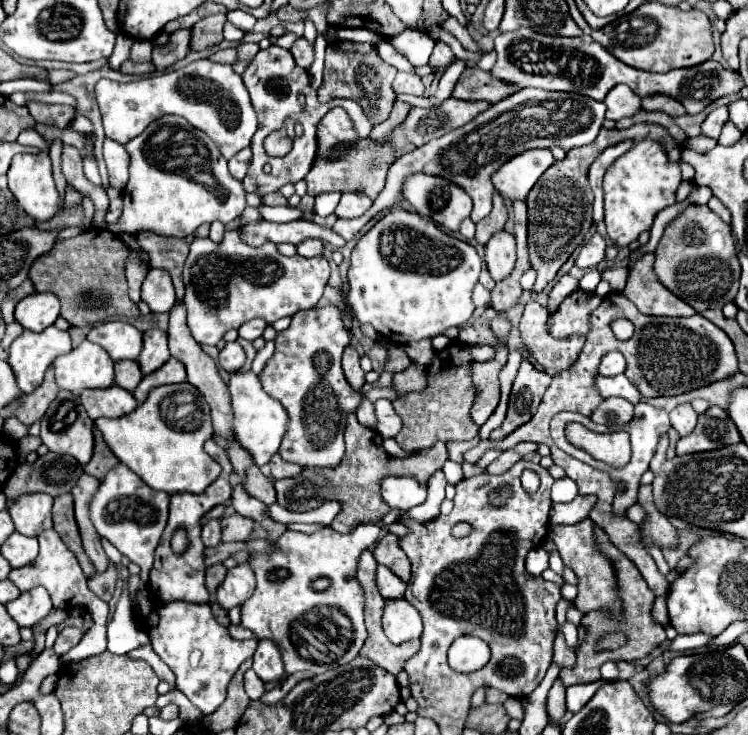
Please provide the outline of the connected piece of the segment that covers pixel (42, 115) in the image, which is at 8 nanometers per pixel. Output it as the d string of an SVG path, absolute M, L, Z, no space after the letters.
M27 101L27 109L35 121L55 125L55 127L69 127L75 109L69 105L47 105L41 101Z

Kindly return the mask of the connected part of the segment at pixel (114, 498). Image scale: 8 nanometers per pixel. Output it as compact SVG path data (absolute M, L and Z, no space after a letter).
M119 463L115 469L111 469L105 479L101 481L99 491L95 493L91 501L91 521L97 529L97 533L105 539L109 539L123 555L127 555L133 563L141 567L141 579L143 587L135 601L135 615L145 617L153 609L153 595L149 593L149 569L153 565L153 553L159 545L161 533L167 523L167 511L169 511L169 495L157 489L151 489L139 475L135 475L129 467Z

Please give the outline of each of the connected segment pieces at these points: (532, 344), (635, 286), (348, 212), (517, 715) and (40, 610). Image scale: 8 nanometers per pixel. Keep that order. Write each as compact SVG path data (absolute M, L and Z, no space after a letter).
M535 301L529 302L523 311L519 331L521 331L525 351L539 365L543 365L545 373L553 377L559 371L565 371L567 367L571 367L571 363L575 363L585 343L585 337L573 335L562 340L549 337L545 333L545 315L549 315L549 311L540 311L544 309L546 308Z
M649 253L629 269L629 279L623 295L631 299L641 313L647 315L693 317L697 311L659 283L657 275L653 273L653 259L655 255Z
M343 193L341 195L341 201L335 209L335 215L337 217L359 217L363 215L369 207L373 205L373 201L367 197L367 195L361 195L361 193Z
M509 697L505 703L505 709L507 709L507 715L511 717L511 719L523 719L523 709L521 709L521 701L515 701L513 697Z
M35 587L27 593L21 593L15 601L9 601L5 607L9 615L19 623L19 627L37 625L53 609L51 597L43 587Z

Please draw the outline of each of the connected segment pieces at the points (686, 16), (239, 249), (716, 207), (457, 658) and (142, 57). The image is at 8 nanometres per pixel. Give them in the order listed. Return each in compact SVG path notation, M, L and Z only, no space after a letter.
M655 1L643 3L633 13L621 15L609 25L595 29L591 37L607 47L617 59L627 63L629 67L653 71L653 73L667 73L677 67L691 67L699 65L713 57L713 35L711 35L711 21L703 11L691 9L681 11L679 7L667 7Z
M225 231L221 243L213 243L207 239L193 239L189 257L183 267L183 283L185 283L185 305L187 305L187 325L191 335L201 345L217 345L227 329L239 329L245 321L261 317L269 325L281 317L295 315L301 309L313 309L321 299L323 289L329 279L329 263L323 255L319 257L285 257L279 253L275 243L265 243L261 247L249 247L241 241L239 231Z
M711 197L707 205L709 205L709 209L711 209L711 211L715 211L715 213L725 221L725 223L731 223L731 215L729 215L727 207L725 207L717 197Z
M473 635L455 639L449 649L449 665L459 673L471 673L481 669L489 661L489 645Z
M135 41L133 49L131 49L131 59L133 61L149 61L151 59L151 43Z

